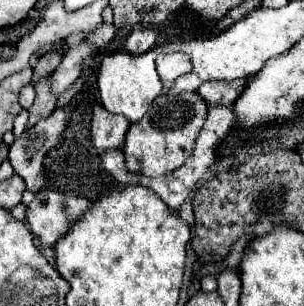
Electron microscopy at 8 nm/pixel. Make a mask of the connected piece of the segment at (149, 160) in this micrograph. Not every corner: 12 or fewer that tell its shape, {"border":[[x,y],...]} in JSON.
{"border":[[198,92],[158,96],[130,124],[126,168],[178,170],[206,120]]}

